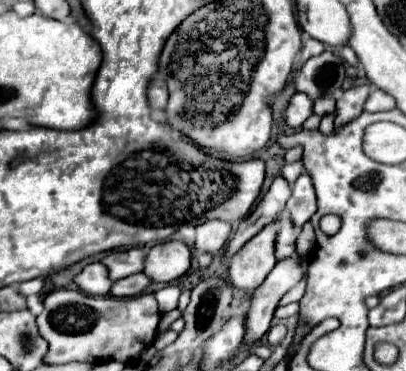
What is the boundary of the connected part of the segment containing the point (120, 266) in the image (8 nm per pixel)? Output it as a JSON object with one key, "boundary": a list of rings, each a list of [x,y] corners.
{"boundary":[[[131,248],[131,250],[123,250],[123,252],[111,252],[101,262],[109,268],[109,276],[113,280],[121,280],[121,278],[127,278],[131,274],[143,272],[145,250],[143,248]]]}

